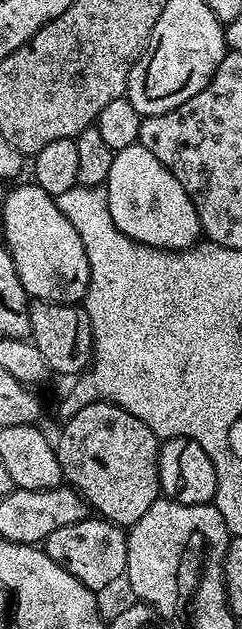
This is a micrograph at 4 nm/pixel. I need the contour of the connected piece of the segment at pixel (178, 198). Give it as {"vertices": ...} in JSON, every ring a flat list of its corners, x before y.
{"vertices":[[133,144,116,152,105,186,107,206,113,223,129,239,154,249,189,249,198,246,203,228,193,199,177,183,177,175,149,151,149,147]]}

